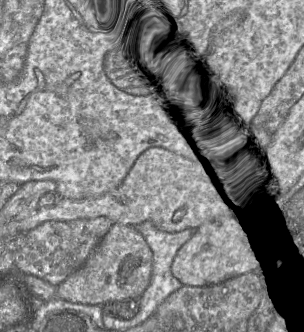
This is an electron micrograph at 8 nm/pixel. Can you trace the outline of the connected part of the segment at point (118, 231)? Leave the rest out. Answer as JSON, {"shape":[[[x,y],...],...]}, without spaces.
{"shape":[[[113,223],[82,267],[58,284],[56,296],[72,303],[100,305],[140,298],[150,284],[152,252],[133,225]]]}

